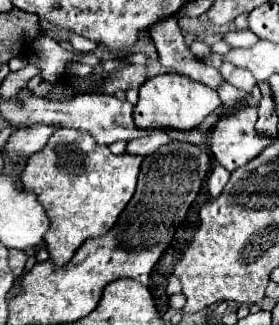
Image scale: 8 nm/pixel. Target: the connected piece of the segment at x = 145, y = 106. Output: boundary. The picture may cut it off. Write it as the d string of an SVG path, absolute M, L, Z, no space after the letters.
M164 73L150 77L138 93L138 103L134 107L134 123L138 129L176 129L192 131L196 129L206 115L210 115L220 105L220 97L214 89L186 77L180 73Z

